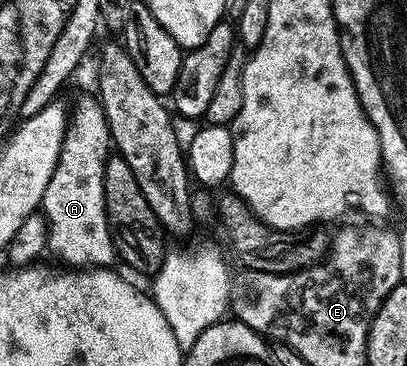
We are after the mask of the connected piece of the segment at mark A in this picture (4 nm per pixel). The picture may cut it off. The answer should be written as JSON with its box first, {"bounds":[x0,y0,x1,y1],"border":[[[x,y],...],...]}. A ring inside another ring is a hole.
{"bounds":[39,102,115,268],"border":[[[89,102],[89,110],[71,110],[57,167],[51,172],[51,180],[47,180],[47,192],[43,192],[39,207],[48,222],[48,249],[75,268],[105,268],[115,258],[103,196],[103,176],[105,163],[111,157],[111,139],[105,114],[97,114],[99,105],[100,102],[96,106]]]}

